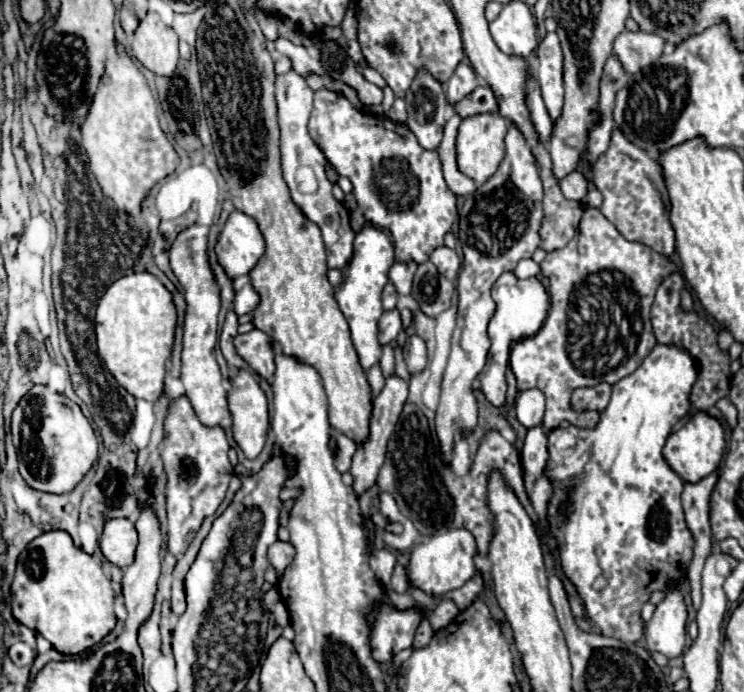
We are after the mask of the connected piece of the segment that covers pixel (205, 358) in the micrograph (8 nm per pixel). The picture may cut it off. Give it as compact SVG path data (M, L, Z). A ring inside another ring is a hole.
M194 224L180 232L170 250L170 266L178 282L184 286L188 302L184 320L184 350L182 350L182 382L196 416L206 426L218 426L228 416L228 390L224 386L220 366L216 362L218 342L218 312L220 312L220 286L208 262L208 226Z

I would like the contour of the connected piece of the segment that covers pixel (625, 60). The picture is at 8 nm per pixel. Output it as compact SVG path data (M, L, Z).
M622 32L614 40L614 56L618 56L626 74L636 74L660 58L664 44L666 42L658 34Z

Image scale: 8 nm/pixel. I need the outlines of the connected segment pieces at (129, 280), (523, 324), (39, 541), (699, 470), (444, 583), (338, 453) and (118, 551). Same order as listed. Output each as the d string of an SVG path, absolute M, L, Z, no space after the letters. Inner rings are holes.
M148 272L116 280L102 296L96 310L98 354L116 382L134 398L156 402L164 392L166 362L172 356L178 312L166 286Z
M504 272L496 280L496 284L492 288L492 298L496 302L496 314L492 316L492 320L488 324L488 336L492 340L492 348L490 348L488 364L484 366L478 380L480 380L480 388L486 394L488 402L494 406L504 406L506 404L506 388L508 388L506 370L508 370L508 360L510 360L510 348L516 340L530 338L540 330L540 326L546 318L548 306L550 306L550 298L538 278L518 280L510 272Z
M50 530L34 538L18 558L12 614L20 624L42 634L58 652L80 654L116 626L114 590L100 562L76 548L68 532Z
M694 412L692 418L688 418L688 422L672 432L666 440L664 446L664 458L670 464L670 468L684 480L684 482L698 482L700 478L708 476L712 470L718 468L718 464L722 462L722 456L726 452L726 438L724 438L724 428L720 424L718 418L710 416L708 412Z
M466 528L442 530L412 550L408 564L408 578L414 586L422 588L426 594L442 596L454 588L460 588L466 580L470 580L476 574L474 566L476 556L478 548L474 544L472 532L466 532Z
M340 434L336 438L336 450L334 450L334 466L338 472L350 470L350 462L352 462L354 452L356 452L356 444L350 438L346 438L344 434Z
M126 518L108 520L100 536L100 548L106 560L118 568L128 568L134 562L134 552L138 546L138 532L134 524Z

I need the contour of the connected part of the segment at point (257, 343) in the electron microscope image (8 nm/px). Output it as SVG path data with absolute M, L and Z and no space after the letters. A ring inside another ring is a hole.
M252 330L248 334L238 334L234 338L234 346L256 374L262 378L270 378L274 374L274 346L264 332Z

